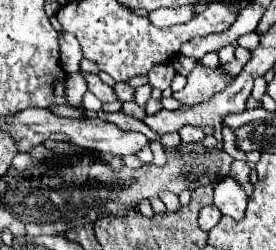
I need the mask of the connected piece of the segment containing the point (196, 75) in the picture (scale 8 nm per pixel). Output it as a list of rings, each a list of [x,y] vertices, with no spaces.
[[[196,63],[192,73],[188,75],[188,83],[182,91],[176,91],[174,97],[182,101],[184,105],[200,105],[210,101],[216,93],[226,89],[234,81],[232,75],[228,75],[222,65],[218,67],[206,67],[202,63]]]

